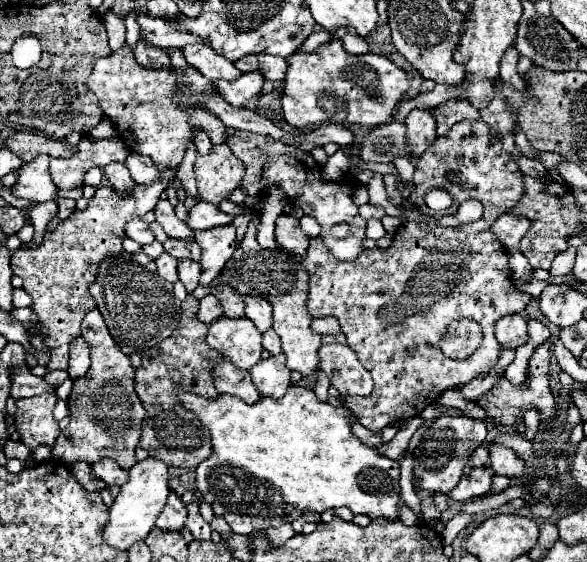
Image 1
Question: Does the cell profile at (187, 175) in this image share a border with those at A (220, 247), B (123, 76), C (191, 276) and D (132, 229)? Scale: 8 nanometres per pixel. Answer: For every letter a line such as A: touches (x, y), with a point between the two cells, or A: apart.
A: apart
B: touches (184, 154)
C: apart
D: apart

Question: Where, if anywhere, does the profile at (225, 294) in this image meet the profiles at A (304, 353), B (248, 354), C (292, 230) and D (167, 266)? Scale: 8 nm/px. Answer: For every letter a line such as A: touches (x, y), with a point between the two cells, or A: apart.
A: touches (230, 285)
B: touches (233, 317)
C: apart
D: apart

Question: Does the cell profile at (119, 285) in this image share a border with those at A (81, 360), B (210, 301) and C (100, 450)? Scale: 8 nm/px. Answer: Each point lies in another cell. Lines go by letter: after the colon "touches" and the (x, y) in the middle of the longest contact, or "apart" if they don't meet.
A: apart
B: apart
C: touches (110, 334)

